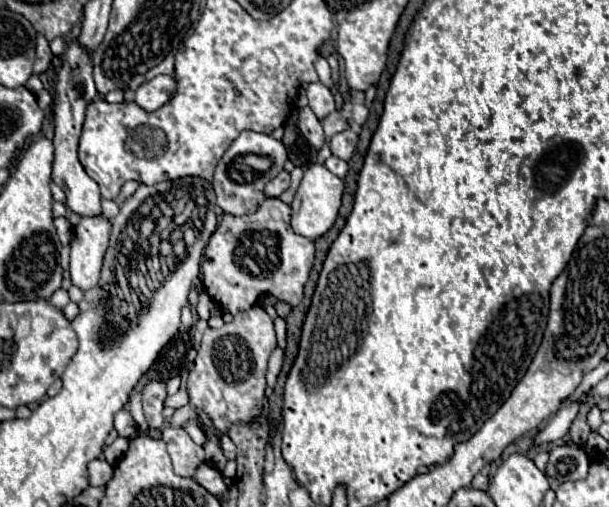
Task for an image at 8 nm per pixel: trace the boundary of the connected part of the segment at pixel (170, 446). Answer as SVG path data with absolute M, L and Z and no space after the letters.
M163 426L163 440L179 476L195 476L195 470L205 462L205 450L197 446L183 428Z

